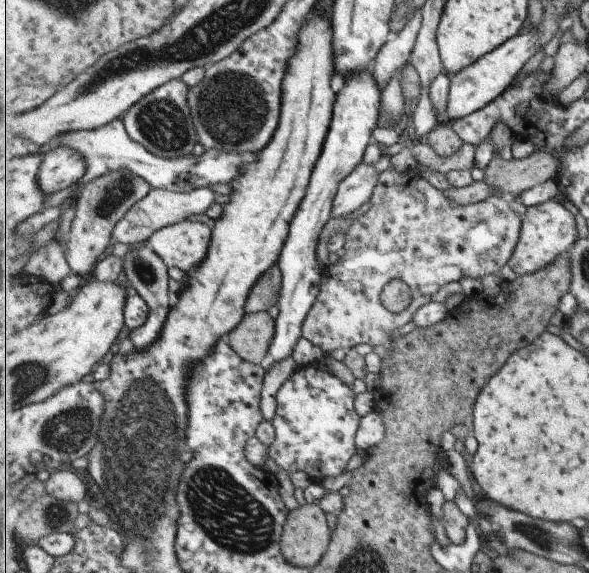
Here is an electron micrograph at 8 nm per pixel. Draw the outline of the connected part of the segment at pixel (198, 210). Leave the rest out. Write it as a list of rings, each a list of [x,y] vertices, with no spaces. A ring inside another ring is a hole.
[[[153,187],[149,195],[135,204],[131,211],[127,212],[127,215],[115,226],[114,238],[117,242],[130,246],[133,243],[148,242],[160,229],[187,220],[187,217],[205,214],[213,204],[215,204],[215,191],[211,191],[208,187],[197,188],[192,192],[172,192]]]

